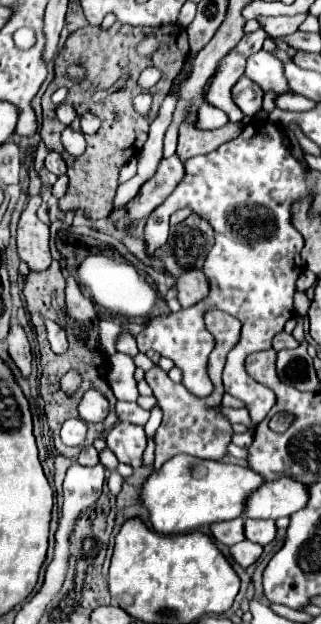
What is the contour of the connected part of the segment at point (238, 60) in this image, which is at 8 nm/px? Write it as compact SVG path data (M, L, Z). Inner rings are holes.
M264 30L258 32L250 32L244 34L244 38L240 40L238 46L234 46L216 66L212 82L208 86L206 92L206 100L208 104L212 104L214 108L220 108L228 114L230 122L240 122L244 118L244 114L240 114L240 108L232 102L230 90L234 86L234 82L240 80L240 76L244 74L244 64L246 58L254 52L258 52L262 48L262 42L266 38Z

